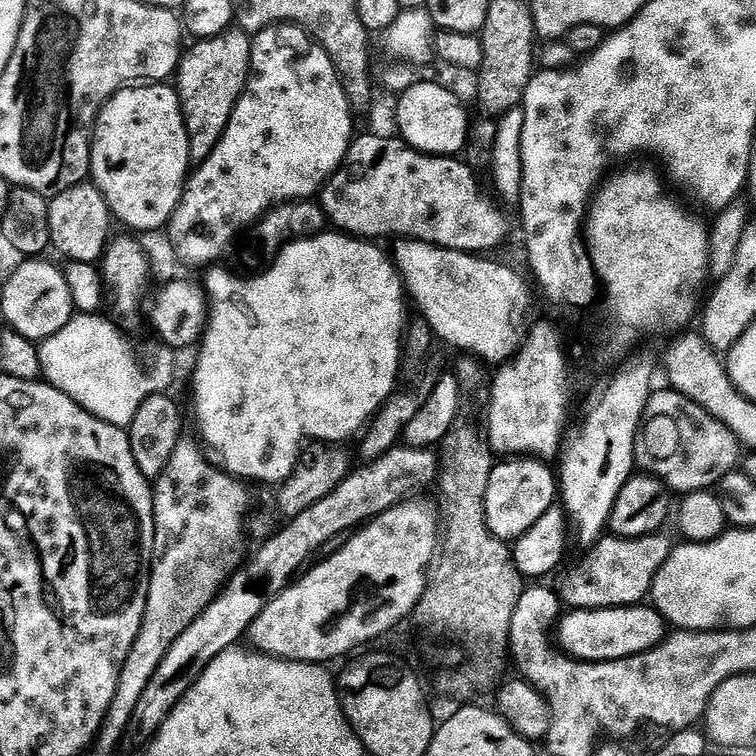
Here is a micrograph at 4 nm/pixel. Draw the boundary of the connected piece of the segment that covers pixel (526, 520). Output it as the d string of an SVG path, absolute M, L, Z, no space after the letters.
M527 454L504 458L493 463L490 486L486 486L486 522L500 540L515 542L546 514L558 500L558 476L547 468L543 459Z

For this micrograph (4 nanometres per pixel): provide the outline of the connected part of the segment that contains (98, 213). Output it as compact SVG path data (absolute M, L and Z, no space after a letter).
M85 182L51 197L48 209L52 248L68 256L69 261L95 265L110 244L110 237L113 235L112 224L114 225L112 211L108 208L104 195L96 189L96 185Z

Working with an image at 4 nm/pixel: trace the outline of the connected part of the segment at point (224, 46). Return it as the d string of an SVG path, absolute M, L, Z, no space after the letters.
M233 26L227 32L211 36L209 40L196 40L193 48L183 53L179 69L174 77L175 87L180 93L180 109L184 115L184 125L188 135L188 155L199 162L210 158L226 134L226 126L236 109L236 103L244 89L248 87L248 78L252 70L252 36L239 26Z

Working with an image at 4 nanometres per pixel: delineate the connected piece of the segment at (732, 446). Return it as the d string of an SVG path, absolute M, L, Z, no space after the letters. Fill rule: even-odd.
M675 390L667 391L653 391L648 400L636 434L635 467L647 475L658 477L673 493L687 494L715 489L720 479L741 463L742 445L736 435L722 422L715 420L701 404L696 404Z

